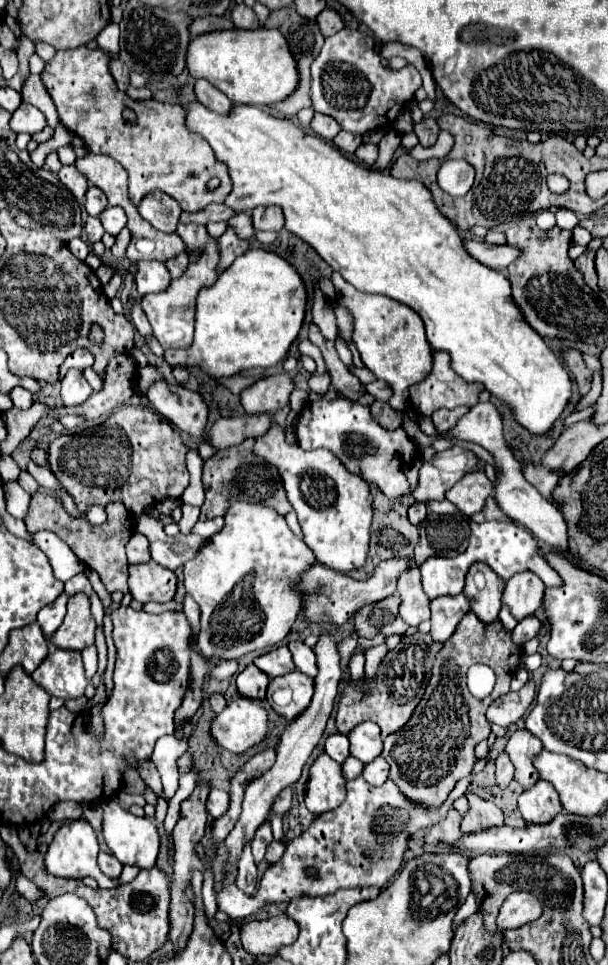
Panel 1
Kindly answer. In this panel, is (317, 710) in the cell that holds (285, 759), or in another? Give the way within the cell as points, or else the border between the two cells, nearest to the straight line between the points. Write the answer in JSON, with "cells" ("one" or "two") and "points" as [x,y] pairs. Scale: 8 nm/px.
{"cells":"one","points":[[297,734]]}

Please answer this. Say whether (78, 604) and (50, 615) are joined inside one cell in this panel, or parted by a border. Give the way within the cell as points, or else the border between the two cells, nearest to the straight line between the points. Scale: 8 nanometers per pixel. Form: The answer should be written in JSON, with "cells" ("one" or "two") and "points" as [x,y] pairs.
{"cells":"two","points":[[49,639],[58,630],[58,627],[60,627],[60,625],[62,625],[62,623],[64,622],[64,617],[67,613],[67,602],[69,596]]}

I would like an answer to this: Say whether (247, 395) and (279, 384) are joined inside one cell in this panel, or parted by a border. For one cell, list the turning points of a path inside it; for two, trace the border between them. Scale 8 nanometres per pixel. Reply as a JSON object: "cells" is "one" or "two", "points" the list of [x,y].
{"cells":"one","points":[[261,389]]}

